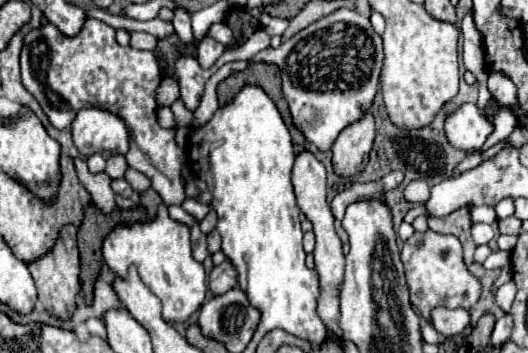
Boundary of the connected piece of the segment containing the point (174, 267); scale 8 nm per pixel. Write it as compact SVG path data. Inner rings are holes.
M159 205L157 219L149 223L135 223L131 227L115 227L103 241L103 259L115 277L127 277L133 265L141 281L163 303L163 319L169 323L187 321L205 301L207 275L199 261L191 255L189 227L173 221L167 215L167 207Z

